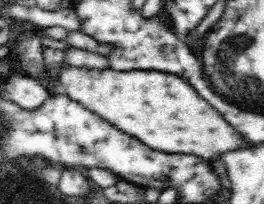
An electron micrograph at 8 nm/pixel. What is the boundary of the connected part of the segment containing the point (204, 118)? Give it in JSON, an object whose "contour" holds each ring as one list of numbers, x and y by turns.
{"contour":[[62,65,58,69,58,80,61,90,69,99,76,100,82,107,88,108,102,119,108,120,113,127,118,128,126,135,138,139,146,147,167,153,187,153,190,156,202,157,204,160,213,161,224,156,226,152,240,151,246,146,246,136,240,136,228,120,220,120,212,108,208,108,206,100,200,100,184,80,176,80,176,75,166,72,131,70,119,72,112,69,84,69]]}

